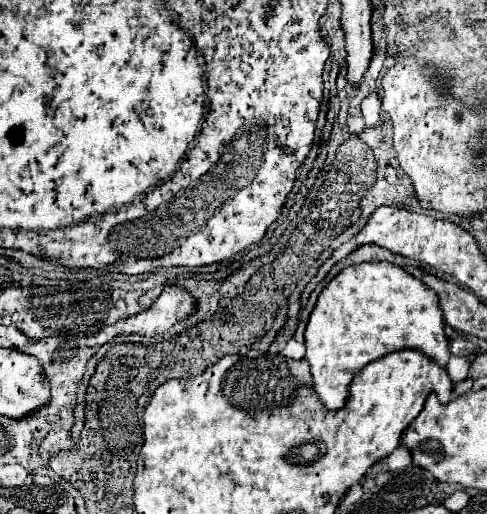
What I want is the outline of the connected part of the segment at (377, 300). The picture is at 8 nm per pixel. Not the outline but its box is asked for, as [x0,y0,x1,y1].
[305,263,451,409]

